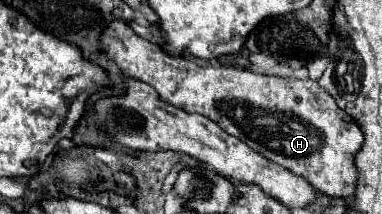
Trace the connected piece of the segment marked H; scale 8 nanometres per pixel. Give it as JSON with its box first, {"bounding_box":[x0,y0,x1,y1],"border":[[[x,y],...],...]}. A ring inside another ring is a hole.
{"bounding_box":[98,20,362,198],"border":[[[112,20],[98,38],[100,50],[108,54],[108,58],[126,74],[136,80],[142,80],[150,84],[164,102],[182,108],[186,112],[198,112],[202,116],[212,118],[218,126],[222,122],[222,128],[246,142],[252,150],[260,152],[262,156],[270,158],[272,162],[280,166],[288,166],[294,174],[300,174],[308,178],[322,194],[328,196],[340,196],[340,198],[352,198],[356,192],[358,174],[346,174],[346,150],[356,154],[362,146],[362,132],[354,122],[346,122],[346,112],[340,110],[330,94],[318,86],[314,80],[294,80],[284,82],[276,76],[264,76],[254,74],[246,68],[214,68],[214,66],[200,66],[192,60],[174,58],[162,52],[158,44],[152,44],[144,38],[140,38],[124,20]]]}

